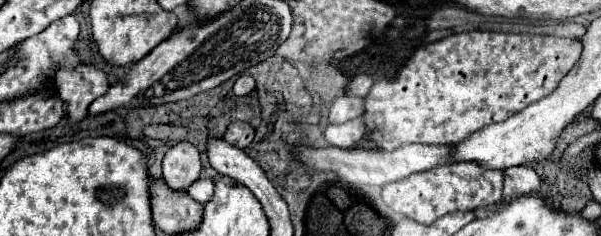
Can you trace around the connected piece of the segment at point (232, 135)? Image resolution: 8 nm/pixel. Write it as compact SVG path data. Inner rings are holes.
M237 121L237 123L229 125L229 129L225 133L225 141L231 143L231 145L235 145L235 147L239 147L239 149L245 149L245 147L251 145L253 135L255 135L255 129L249 123Z

